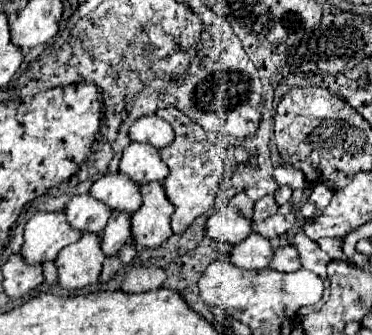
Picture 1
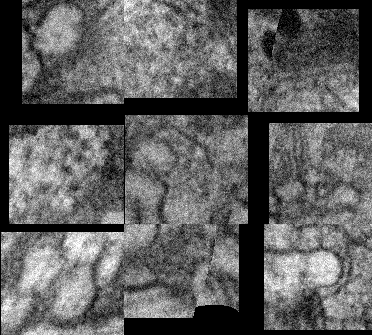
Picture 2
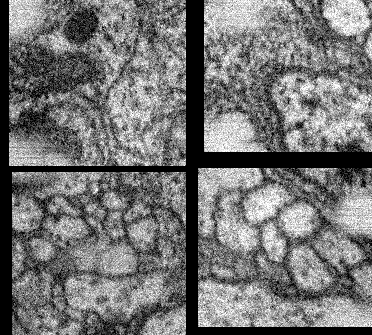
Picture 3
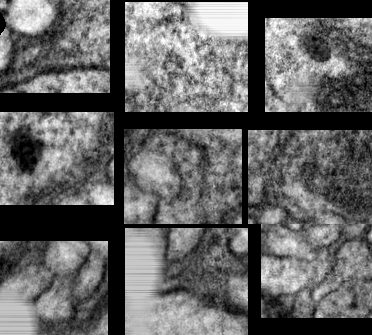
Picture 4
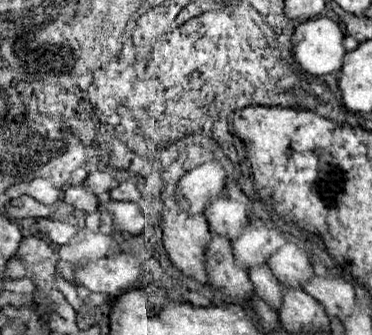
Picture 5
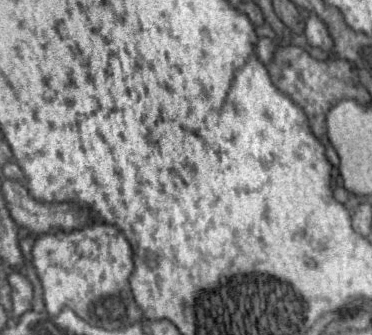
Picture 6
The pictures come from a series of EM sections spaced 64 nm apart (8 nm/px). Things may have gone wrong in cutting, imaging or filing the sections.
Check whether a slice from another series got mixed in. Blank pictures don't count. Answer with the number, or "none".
6

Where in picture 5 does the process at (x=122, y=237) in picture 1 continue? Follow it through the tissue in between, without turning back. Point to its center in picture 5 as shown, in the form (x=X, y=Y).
(x=270, y=292)

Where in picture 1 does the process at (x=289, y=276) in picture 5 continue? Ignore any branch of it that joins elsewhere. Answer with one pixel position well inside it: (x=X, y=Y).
(x=84, y=213)

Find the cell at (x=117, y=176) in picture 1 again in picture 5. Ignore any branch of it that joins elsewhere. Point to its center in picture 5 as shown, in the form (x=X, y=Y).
(x=253, y=247)

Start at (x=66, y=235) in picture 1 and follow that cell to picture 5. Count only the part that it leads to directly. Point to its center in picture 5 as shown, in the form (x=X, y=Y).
(x=336, y=297)

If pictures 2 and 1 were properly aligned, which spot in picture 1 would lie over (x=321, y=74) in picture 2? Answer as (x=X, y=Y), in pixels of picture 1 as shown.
(x=331, y=81)

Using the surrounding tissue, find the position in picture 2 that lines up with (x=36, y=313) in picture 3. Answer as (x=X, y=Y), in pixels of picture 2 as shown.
(x=366, y=289)

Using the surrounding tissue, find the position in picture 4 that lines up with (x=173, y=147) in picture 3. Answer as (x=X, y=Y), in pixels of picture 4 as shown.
(x=199, y=166)

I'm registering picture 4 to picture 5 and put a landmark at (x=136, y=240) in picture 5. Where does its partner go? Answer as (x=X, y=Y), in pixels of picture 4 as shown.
(x=239, y=263)

